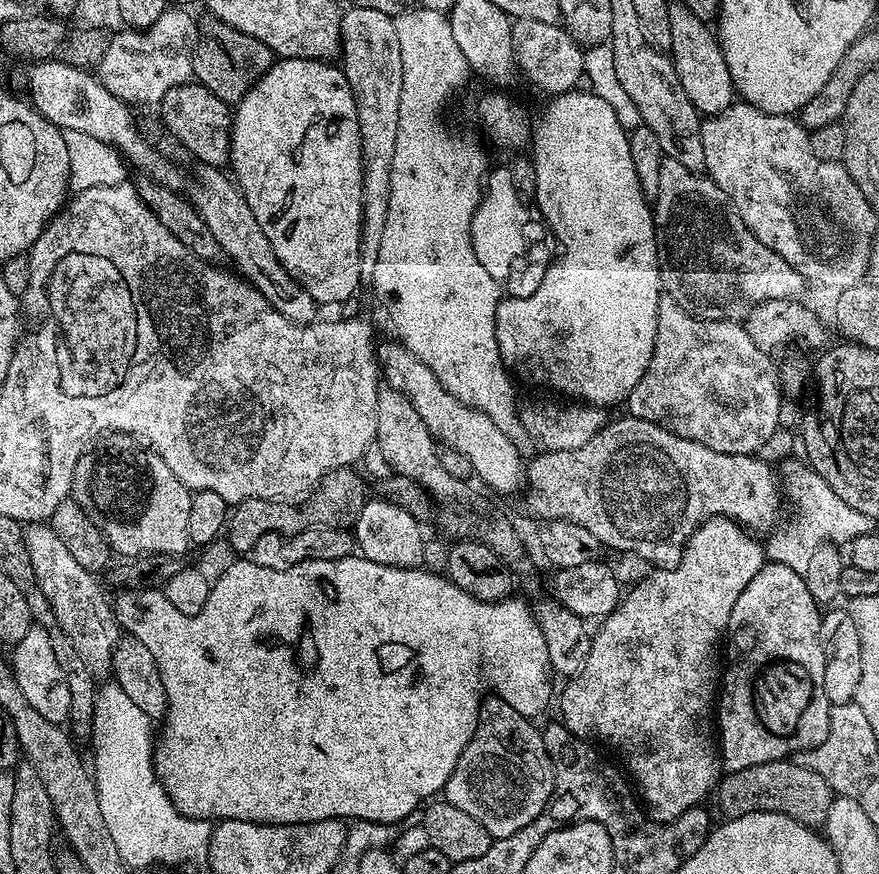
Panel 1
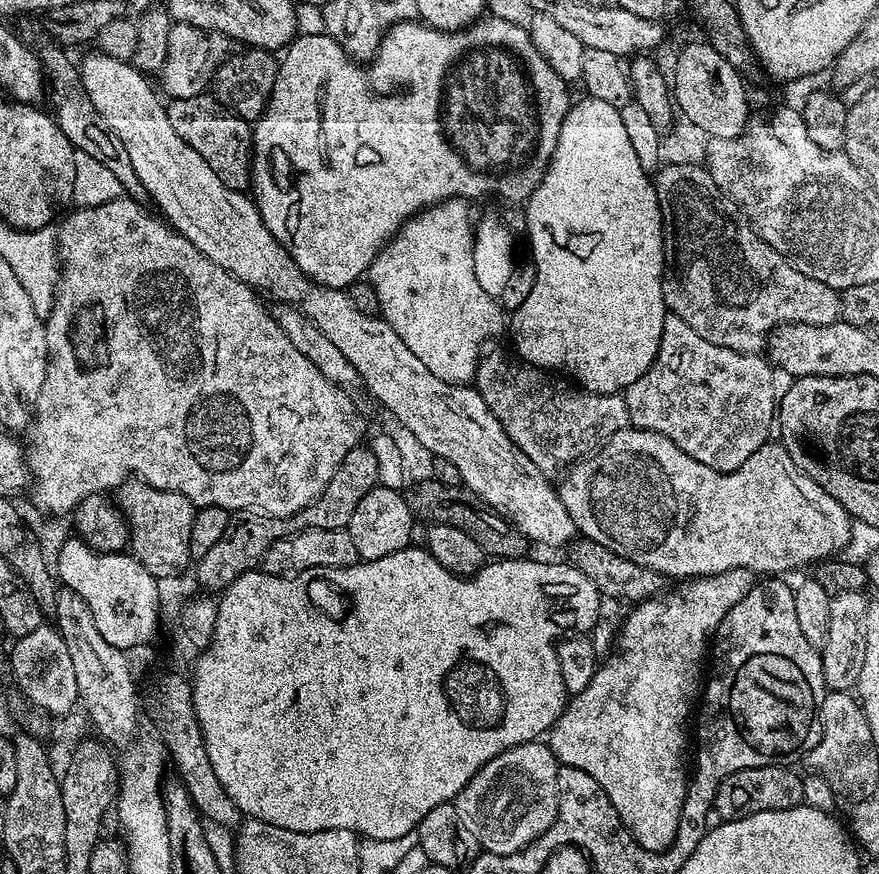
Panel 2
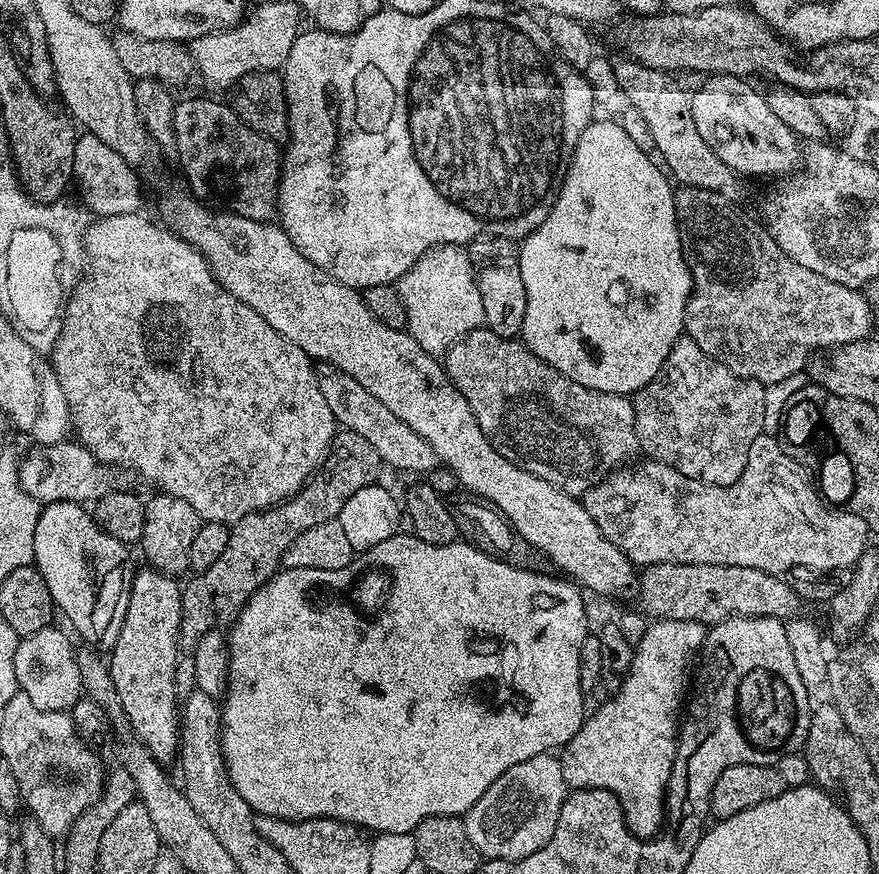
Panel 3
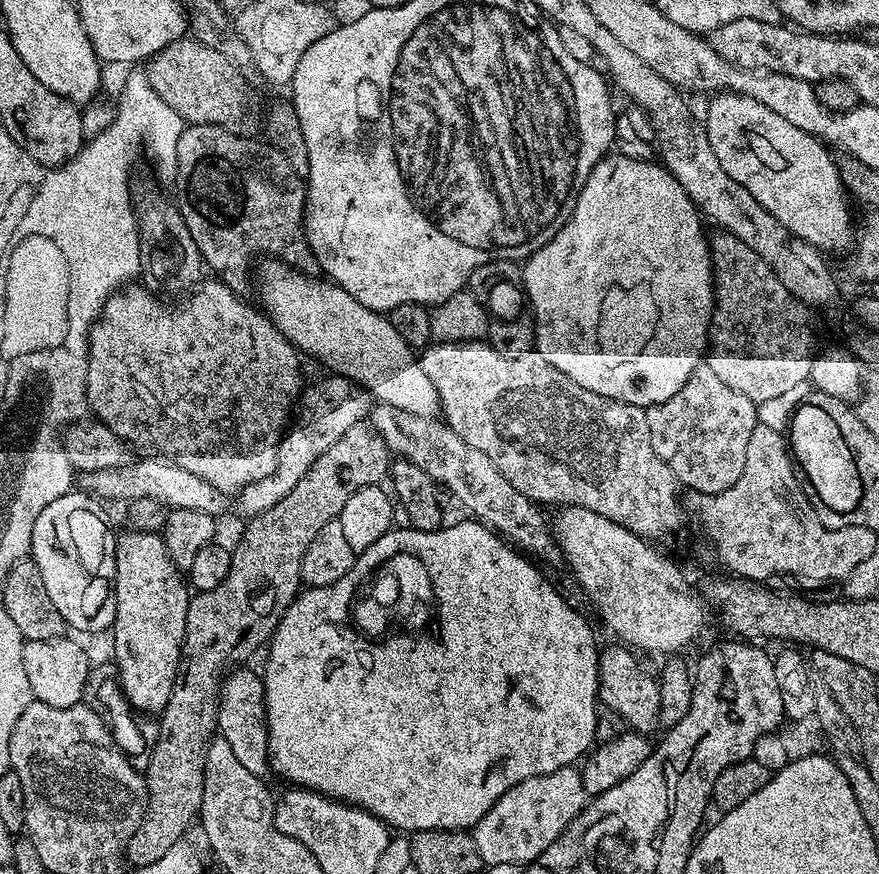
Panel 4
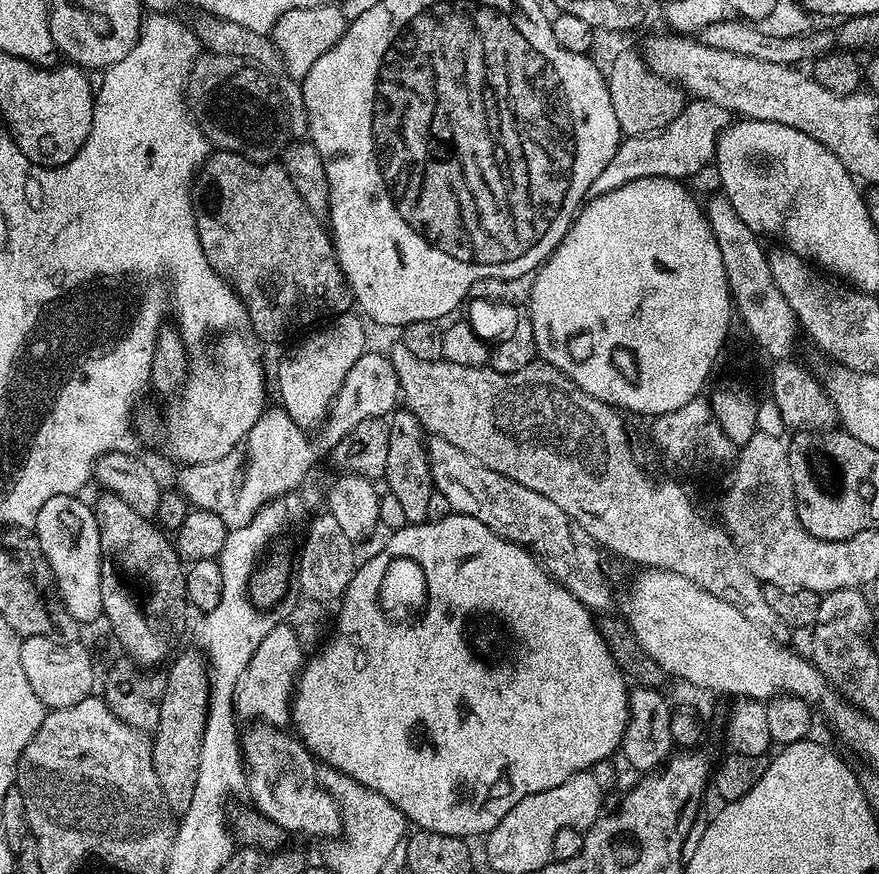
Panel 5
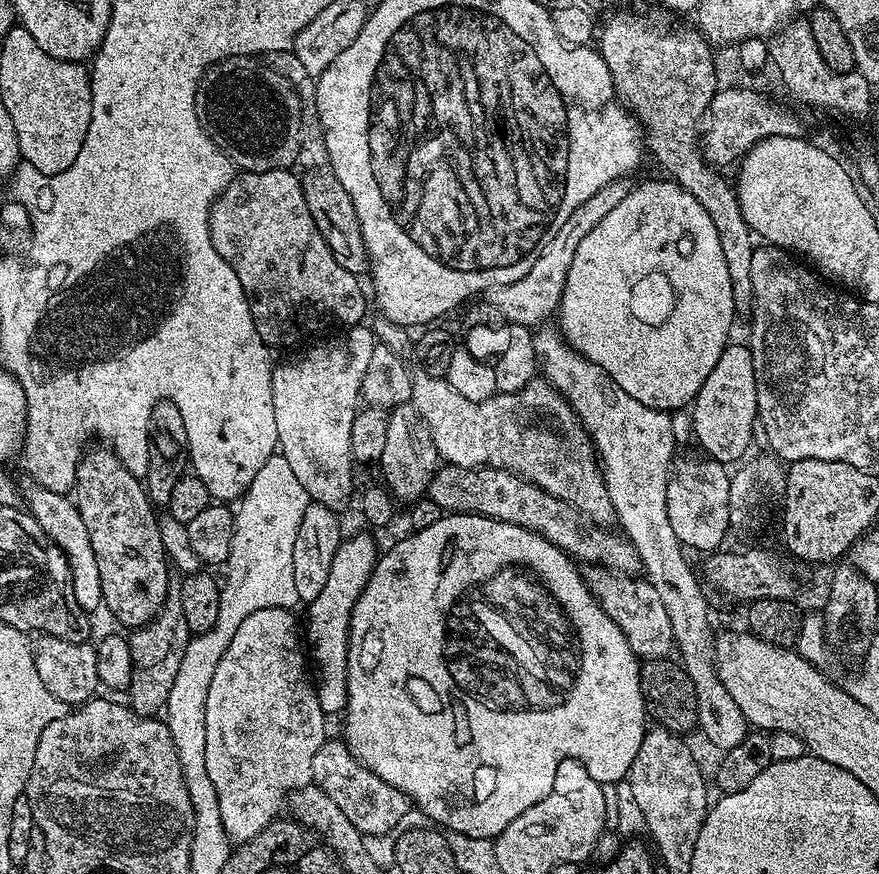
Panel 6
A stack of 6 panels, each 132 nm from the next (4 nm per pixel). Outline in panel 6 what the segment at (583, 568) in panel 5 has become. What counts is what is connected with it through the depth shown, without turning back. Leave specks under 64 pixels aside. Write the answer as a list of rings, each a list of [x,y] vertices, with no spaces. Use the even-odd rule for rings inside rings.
[[[599,566],[585,567],[582,575],[596,601],[606,610],[606,614],[610,614],[618,630],[626,634],[626,642],[630,642],[630,650],[634,650],[638,658],[662,660],[673,655],[676,639],[670,626],[670,618],[666,614],[666,606],[658,590],[654,590],[647,578],[639,575],[625,576],[613,572],[611,568]]]

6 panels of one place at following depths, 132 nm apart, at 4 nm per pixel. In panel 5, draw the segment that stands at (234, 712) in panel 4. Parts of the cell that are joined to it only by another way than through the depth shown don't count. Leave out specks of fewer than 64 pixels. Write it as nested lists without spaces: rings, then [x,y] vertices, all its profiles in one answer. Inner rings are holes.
[[[252,722],[243,729],[239,749],[242,753],[242,764],[248,768],[248,796],[252,799],[251,807],[260,812],[270,822],[274,822],[285,833],[301,832],[304,836],[328,836],[332,831],[339,829],[342,817],[338,806],[330,794],[321,787],[316,777],[318,761],[299,739],[291,738],[285,734],[283,727],[263,722]]]

